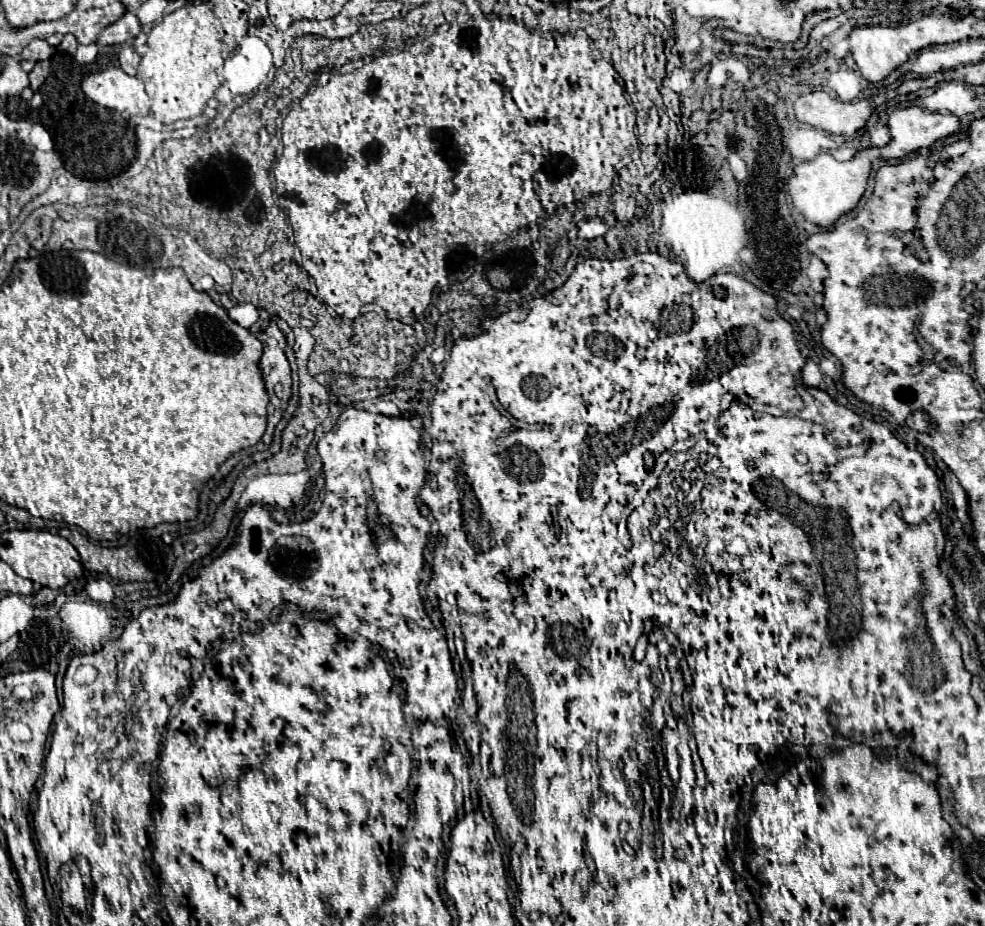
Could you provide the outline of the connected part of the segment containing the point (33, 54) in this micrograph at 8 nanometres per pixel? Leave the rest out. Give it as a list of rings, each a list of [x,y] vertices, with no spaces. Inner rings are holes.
[[[32,39],[22,51],[22,59],[42,61],[42,59],[50,59],[52,53],[54,53],[54,47],[48,45],[44,39]]]

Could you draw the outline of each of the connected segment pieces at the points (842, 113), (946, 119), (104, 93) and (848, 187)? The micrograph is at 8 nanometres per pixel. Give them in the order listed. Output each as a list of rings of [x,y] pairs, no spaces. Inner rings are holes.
[[[812,91],[794,101],[794,115],[798,121],[836,135],[854,135],[862,129],[872,113],[868,99],[846,103],[826,91]]]
[[[900,107],[894,109],[888,117],[888,129],[890,129],[890,143],[882,147],[882,159],[900,159],[920,147],[930,147],[934,141],[944,139],[960,129],[960,119],[954,115],[942,115],[942,113],[932,113],[922,107]]]
[[[108,67],[82,81],[82,91],[94,103],[128,115],[148,115],[150,99],[140,75],[128,75],[120,67]]]
[[[820,153],[814,159],[796,165],[792,177],[788,179],[788,193],[792,197],[794,207],[810,223],[816,223],[820,227],[828,227],[834,221],[838,221],[840,215],[852,211],[860,201],[860,197],[864,195],[866,179],[868,179],[868,171],[864,169],[864,163],[858,163],[860,159],[862,155],[856,155],[848,163],[840,163],[830,153]]]

